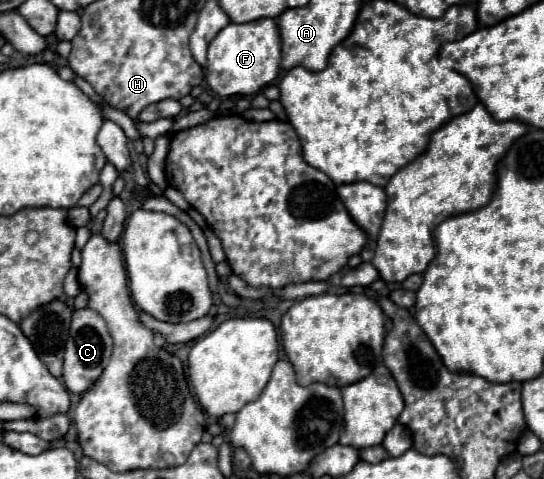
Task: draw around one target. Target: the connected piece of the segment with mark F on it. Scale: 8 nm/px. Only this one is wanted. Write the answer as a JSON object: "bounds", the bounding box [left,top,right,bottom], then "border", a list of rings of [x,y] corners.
{"bounds":[207,18,281,98],"border":[[[261,18],[245,24],[225,26],[209,44],[207,56],[207,84],[223,98],[253,96],[261,92],[279,76],[281,36],[275,18]]]}

